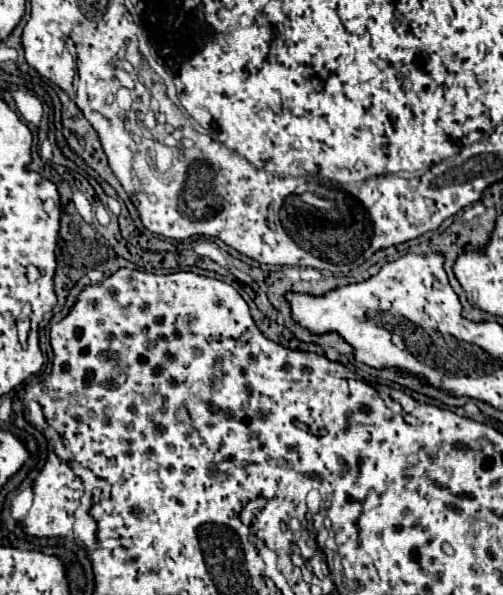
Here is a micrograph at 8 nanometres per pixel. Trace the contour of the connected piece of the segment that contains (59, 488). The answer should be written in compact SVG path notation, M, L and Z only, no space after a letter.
M58 457L40 469L38 477L32 483L34 503L26 517L18 521L18 525L24 529L24 533L32 537L72 537L72 501L74 501L74 485L72 485L72 469L70 467L58 467Z

